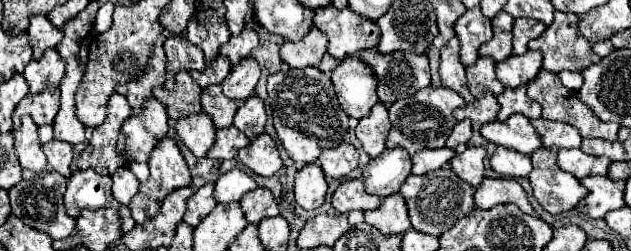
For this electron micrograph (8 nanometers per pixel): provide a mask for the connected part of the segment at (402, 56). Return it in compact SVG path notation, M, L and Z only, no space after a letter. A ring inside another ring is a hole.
M360 50L358 58L374 70L374 74L378 78L378 96L384 104L392 104L398 98L406 98L406 96L414 94L416 90L430 86L430 66L428 66L426 54L410 54L410 52L382 54L378 50Z

